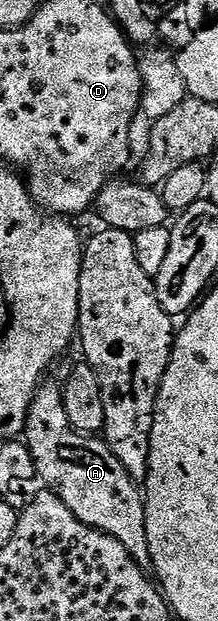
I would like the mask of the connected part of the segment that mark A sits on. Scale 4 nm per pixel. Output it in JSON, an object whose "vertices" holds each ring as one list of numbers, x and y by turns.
{"vertices":[[44,384,35,393,35,399,31,401,31,407,27,413,25,443,36,462,38,481,43,486,47,485,44,487,50,488,69,507,73,516,77,516,77,520,89,524,95,530,113,536,113,540,125,544,129,556,133,556,137,565,144,568,151,566,149,536,145,532,147,504,140,483,131,479,129,472,125,472,121,460,117,460,117,456,113,456,113,452,102,437,94,434,82,434,77,428,73,428,73,424,69,424,69,416,65,413,65,404,63,403,63,392,58,385]]}

